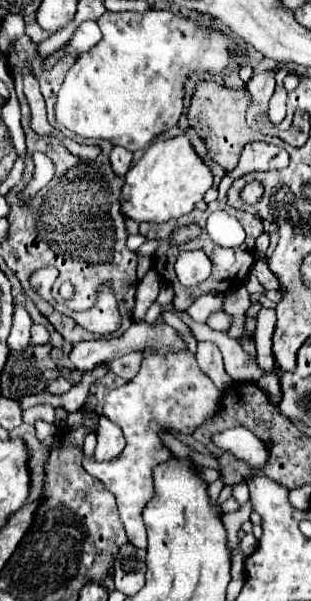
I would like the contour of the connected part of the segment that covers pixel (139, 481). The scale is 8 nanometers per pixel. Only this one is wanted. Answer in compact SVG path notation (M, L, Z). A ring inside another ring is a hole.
M178 352L170 356L144 354L140 372L128 384L106 394L104 416L122 428L126 446L118 458L108 462L96 462L94 458L83 454L82 466L90 476L98 478L114 494L118 514L134 546L146 548L148 536L142 512L156 494L152 472L158 464L168 462L172 456L160 434L164 430L192 434L206 418L210 418L210 414L214 414L214 410L218 410L218 394L220 390L200 370L196 358L190 352Z

